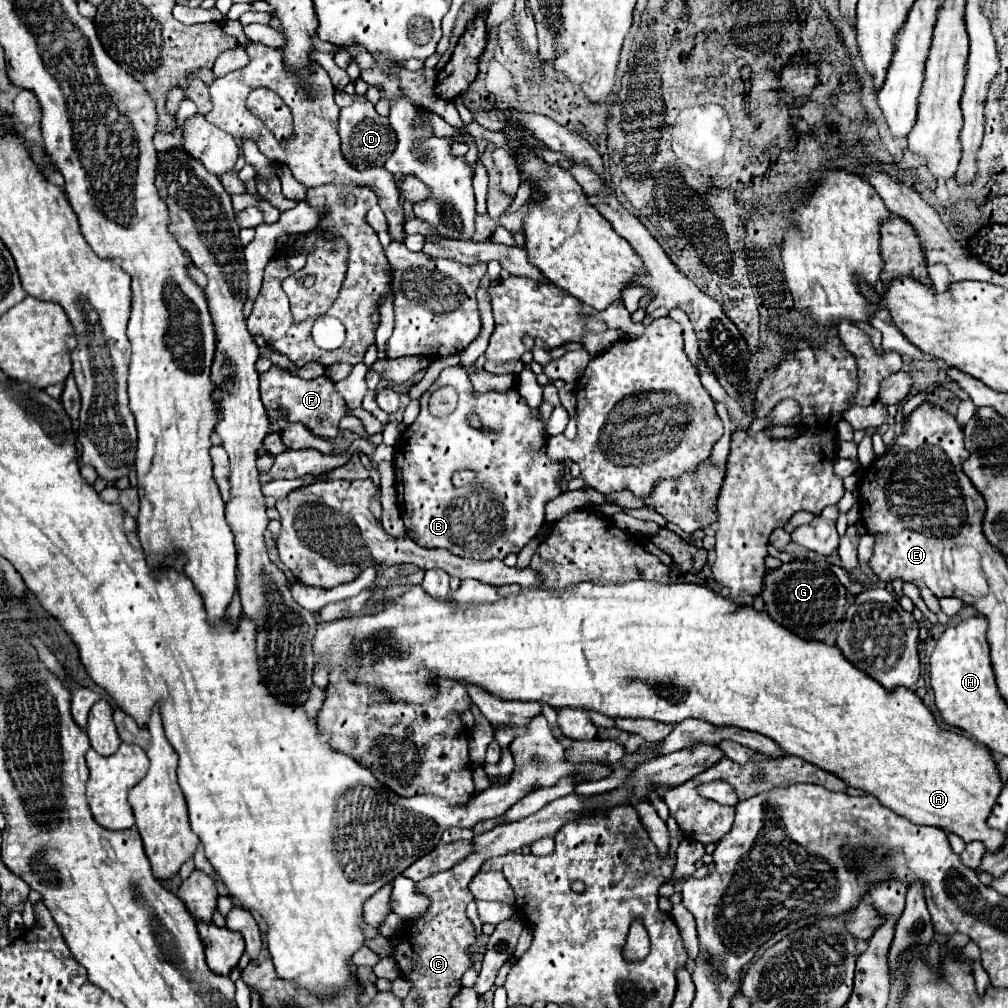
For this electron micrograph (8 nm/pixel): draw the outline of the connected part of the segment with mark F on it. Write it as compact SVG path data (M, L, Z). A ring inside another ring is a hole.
M271 366L259 378L261 378L261 400L269 410L269 420L273 422L273 430L281 432L291 422L303 422L315 436L321 438L333 438L339 432L339 420L345 416L347 408L327 376L305 380L293 372L281 370L279 366ZM277 406L287 408L287 414L279 416Z

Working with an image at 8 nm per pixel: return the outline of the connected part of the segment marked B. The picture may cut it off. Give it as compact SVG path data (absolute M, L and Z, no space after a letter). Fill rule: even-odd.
M463 366L445 368L433 386L419 398L421 412L417 420L407 426L395 444L395 472L397 472L397 502L401 508L401 518L405 522L407 536L425 548L445 548L457 556L469 556L475 560L499 558L503 560L509 552L517 554L543 526L545 504L561 494L555 480L563 474L563 462L549 460L545 452L543 424L539 420L539 410L525 404L515 388L509 392L487 392L475 394L473 384ZM453 386L459 394L459 406L445 418L435 418L427 410L429 396L443 388ZM477 414L481 426L493 430L493 434L483 434L469 424L469 416ZM459 470L475 470L477 480L463 488L451 484L451 476Z

